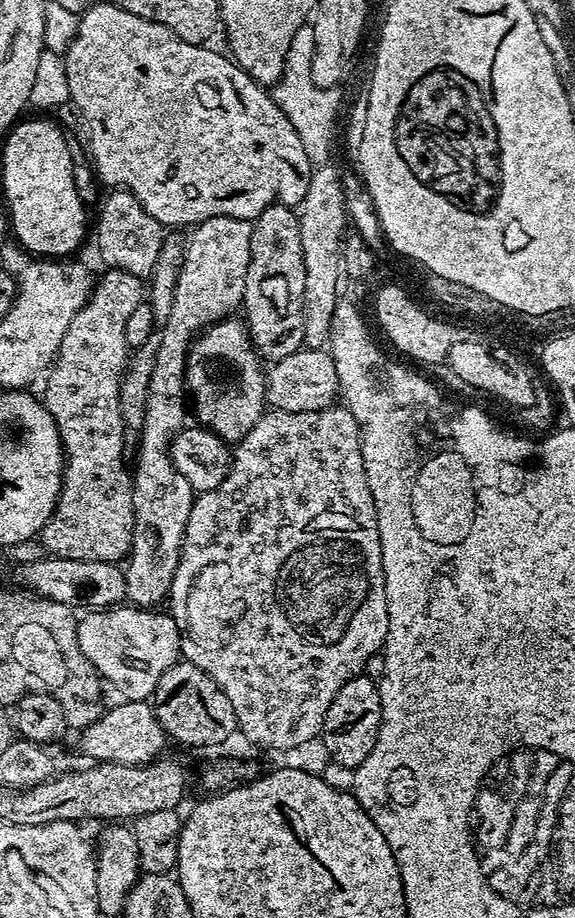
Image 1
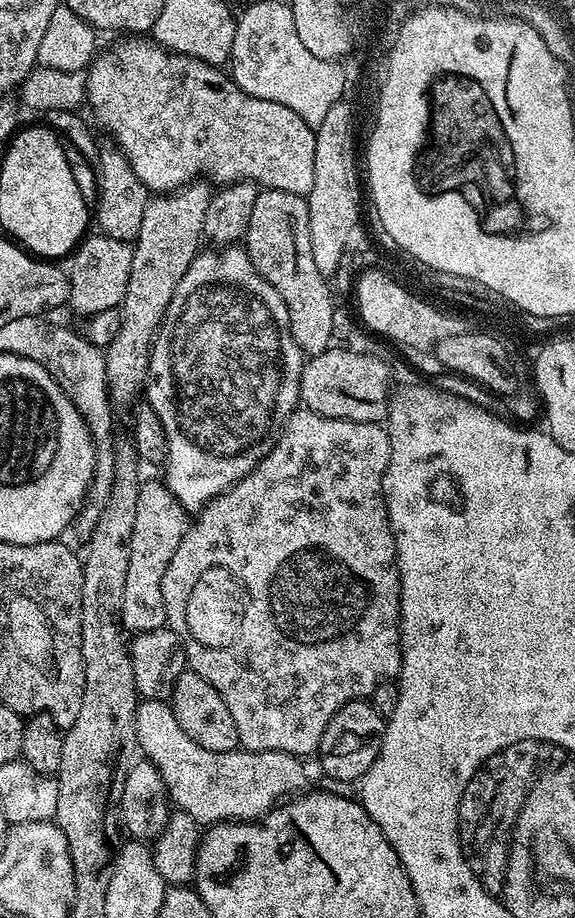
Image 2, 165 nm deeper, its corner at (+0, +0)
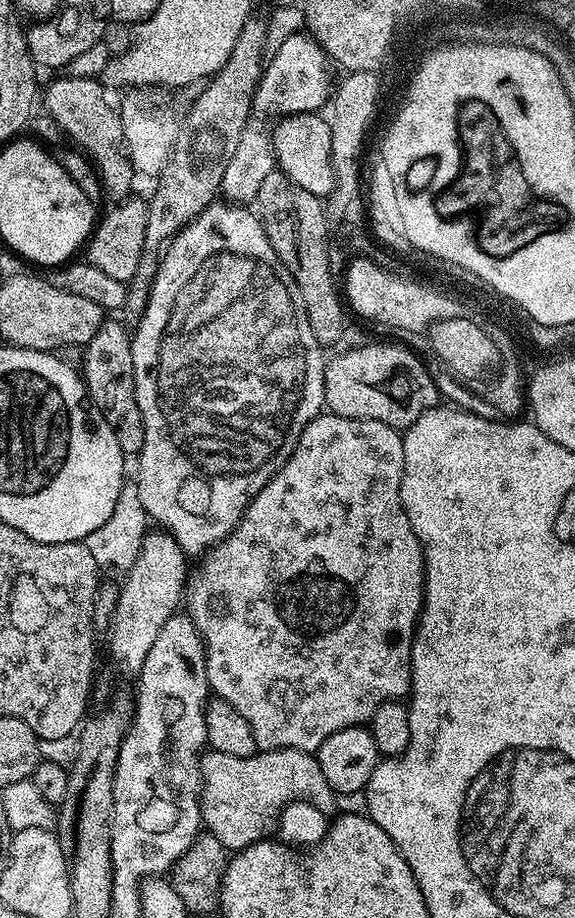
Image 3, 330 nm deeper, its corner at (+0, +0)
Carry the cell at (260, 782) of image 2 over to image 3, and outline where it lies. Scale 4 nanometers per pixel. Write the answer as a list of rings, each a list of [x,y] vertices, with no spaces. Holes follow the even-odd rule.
[[[280,748],[272,752],[260,750],[255,756],[246,758],[234,758],[234,754],[222,754],[211,750],[203,753],[200,818],[203,827],[211,835],[218,837],[225,848],[239,850],[265,839],[269,835],[268,823],[271,820],[273,823],[285,806],[296,800],[311,802],[325,816],[333,815],[337,811],[337,795],[326,781],[326,774],[322,773],[321,764],[317,762],[313,753],[293,748]]]

